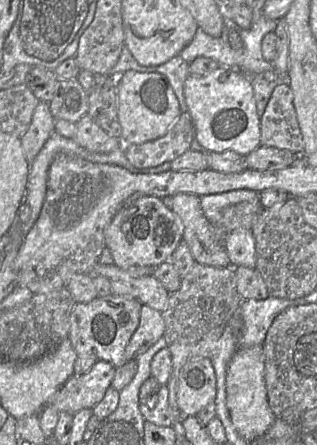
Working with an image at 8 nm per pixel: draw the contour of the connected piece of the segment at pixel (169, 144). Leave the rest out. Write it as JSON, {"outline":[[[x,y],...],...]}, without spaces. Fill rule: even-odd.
{"outline":[[[188,111],[179,115],[164,136],[141,144],[124,145],[124,154],[135,168],[156,167],[182,155],[193,141],[194,125]]]}

